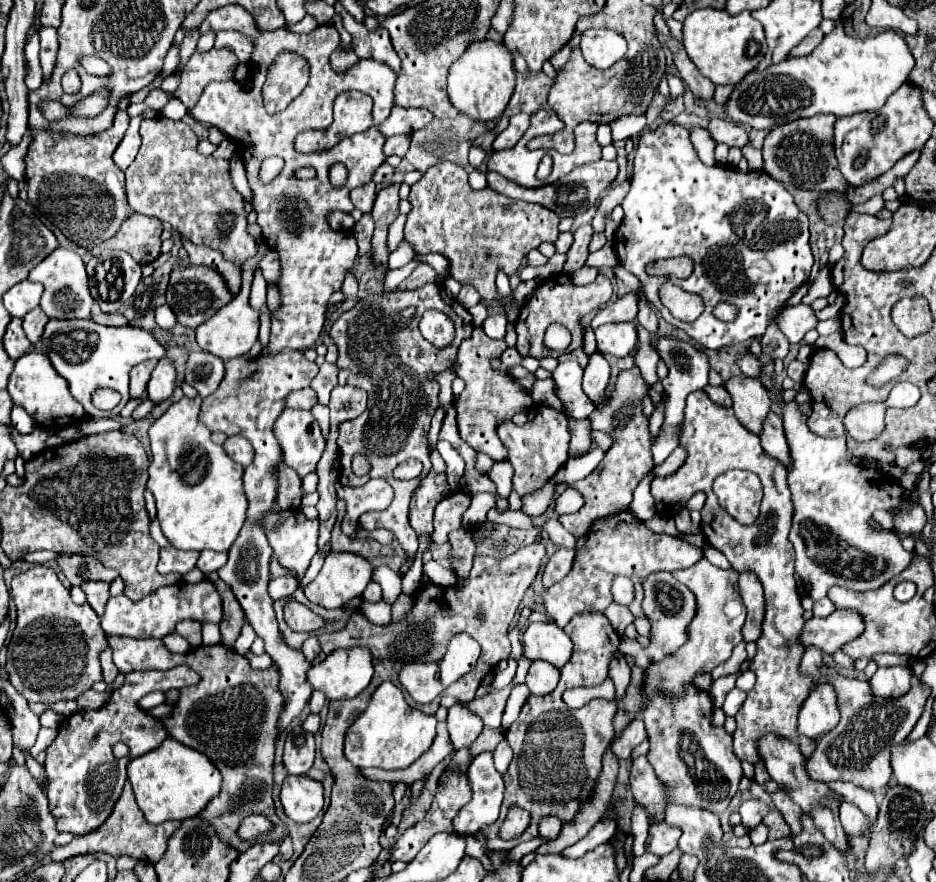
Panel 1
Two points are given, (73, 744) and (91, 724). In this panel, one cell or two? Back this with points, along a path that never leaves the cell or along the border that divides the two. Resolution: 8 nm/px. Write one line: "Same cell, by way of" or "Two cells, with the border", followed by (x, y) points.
Same cell, by way of (80, 731)

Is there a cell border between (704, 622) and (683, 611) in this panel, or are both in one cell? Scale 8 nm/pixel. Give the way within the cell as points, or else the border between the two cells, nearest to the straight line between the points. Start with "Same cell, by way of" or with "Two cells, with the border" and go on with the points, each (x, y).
Two cells, with the border (675, 652), (687, 640), (687, 627), (690, 625), (692, 618), (695, 618), (697, 600), (694, 593), (685, 584), (682, 584), (673, 573)

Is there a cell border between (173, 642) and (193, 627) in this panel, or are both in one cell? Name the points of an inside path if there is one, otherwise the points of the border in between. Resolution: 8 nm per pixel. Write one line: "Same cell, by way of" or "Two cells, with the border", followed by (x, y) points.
Two cells, with the border (175, 631), (180, 636), (183, 636), (190, 643), (191, 649)

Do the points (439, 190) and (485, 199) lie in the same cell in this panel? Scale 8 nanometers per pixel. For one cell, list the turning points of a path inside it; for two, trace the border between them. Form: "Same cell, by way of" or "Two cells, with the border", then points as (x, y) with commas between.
Same cell, by way of (462, 191)

